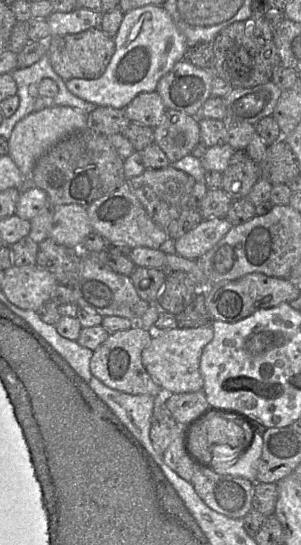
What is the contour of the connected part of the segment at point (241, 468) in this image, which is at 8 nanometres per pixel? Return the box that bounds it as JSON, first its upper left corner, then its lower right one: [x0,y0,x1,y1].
[213,434,263,482]

